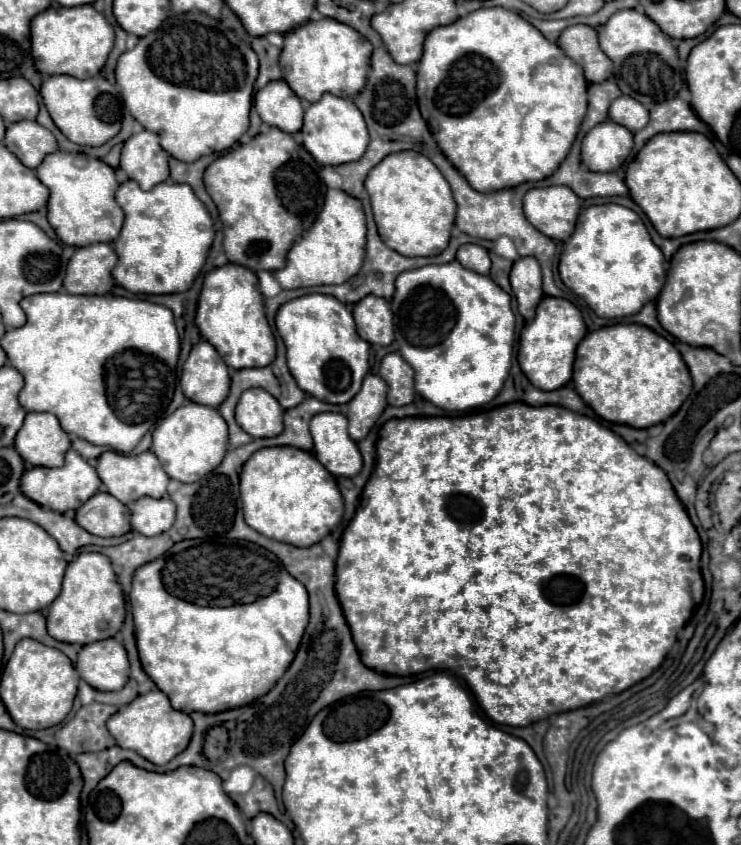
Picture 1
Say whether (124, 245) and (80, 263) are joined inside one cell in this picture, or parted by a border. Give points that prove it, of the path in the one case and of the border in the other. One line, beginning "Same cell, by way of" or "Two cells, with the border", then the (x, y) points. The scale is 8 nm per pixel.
Two cells, with the border (112, 243), (113, 250), (115, 250), (118, 256), (116, 266), (113, 268), (112, 271), (115, 285)

